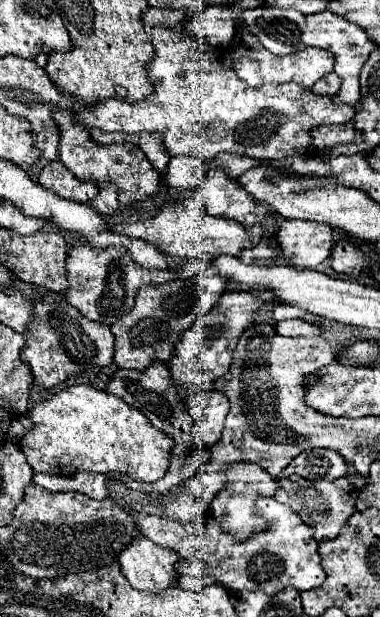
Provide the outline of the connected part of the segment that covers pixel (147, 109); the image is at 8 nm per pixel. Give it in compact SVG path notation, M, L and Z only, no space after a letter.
M152 29L152 43L156 49L150 61L148 75L154 93L140 103L126 105L118 99L100 101L80 115L72 115L82 127L98 127L100 131L122 133L162 133L168 153L196 155L212 159L222 151L236 151L262 161L286 159L300 155L312 143L310 131L320 125L348 123L354 109L336 103L334 97L316 95L298 83L248 87L238 79L232 57L222 47L212 47L198 37L180 37L168 29Z

